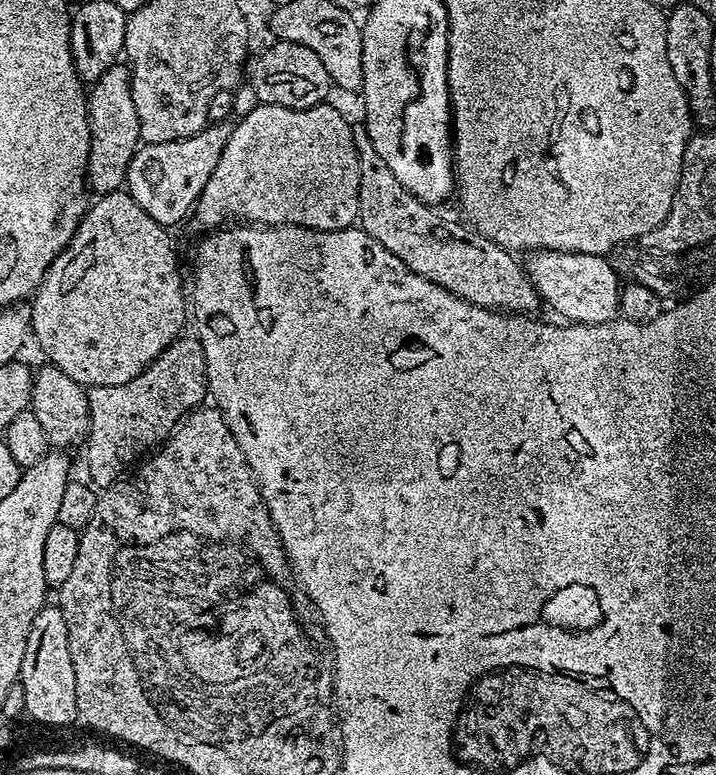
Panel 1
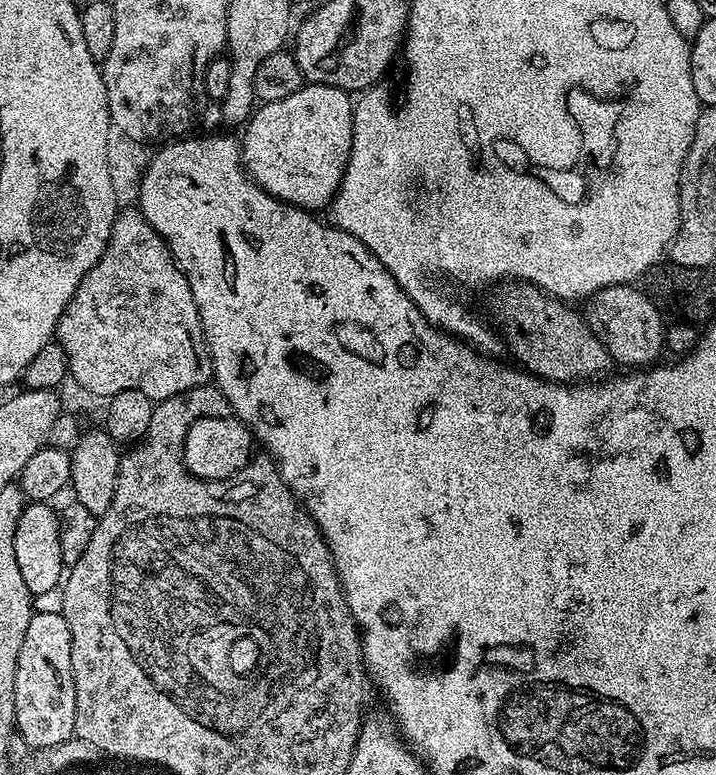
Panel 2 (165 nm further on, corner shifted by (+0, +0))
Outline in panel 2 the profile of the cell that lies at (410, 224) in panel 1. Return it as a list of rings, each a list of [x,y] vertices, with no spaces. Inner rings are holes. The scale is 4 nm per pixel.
[[[504,282],[499,288],[500,293],[492,300],[492,316],[500,327],[499,335],[502,340],[504,335],[509,350],[521,360],[519,363],[532,375],[540,377],[541,380],[551,380],[554,384],[576,386],[581,382],[599,381],[611,373],[608,371],[614,368],[612,355],[608,353],[606,346],[602,346],[594,330],[590,330],[587,319],[572,309],[575,307],[571,303],[558,300],[527,282]]]

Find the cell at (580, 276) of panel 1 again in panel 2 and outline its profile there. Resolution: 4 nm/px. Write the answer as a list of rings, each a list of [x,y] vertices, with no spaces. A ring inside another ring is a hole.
[[[615,284],[587,297],[586,304],[590,330],[594,330],[617,365],[625,364],[625,369],[640,370],[661,359],[660,351],[663,353],[666,348],[666,320],[660,317],[661,309],[647,291],[640,289],[639,292],[632,284]]]

